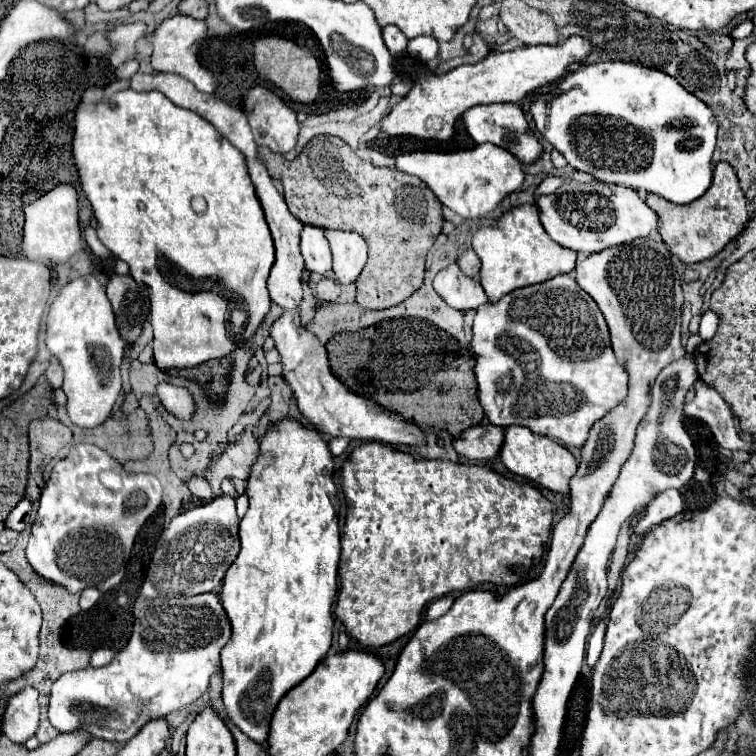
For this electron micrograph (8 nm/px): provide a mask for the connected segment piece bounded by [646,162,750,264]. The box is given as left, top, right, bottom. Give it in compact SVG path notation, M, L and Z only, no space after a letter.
M718 162L714 166L714 182L708 192L690 204L678 206L656 194L646 196L646 204L658 214L658 232L674 256L684 264L696 264L718 254L728 242L732 242L742 228L748 224L748 200L738 184L738 176L728 162Z

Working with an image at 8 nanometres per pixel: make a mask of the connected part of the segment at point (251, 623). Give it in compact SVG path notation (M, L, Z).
M284 416L278 422L272 422L270 428L266 430L262 442L260 442L260 450L258 456L250 468L250 476L248 476L248 486L246 486L246 494L250 498L250 508L246 512L246 516L240 520L240 554L236 556L236 560L232 562L232 566L228 568L226 576L224 576L224 584L220 590L220 602L232 622L232 638L230 642L222 648L222 680L224 680L224 688L222 688L222 702L224 708L228 712L228 718L254 742L266 746L266 738L268 738L268 724L270 718L274 714L276 704L280 702L280 698L292 690L296 684L300 684L308 674L312 674L312 670L316 668L316 664L328 654L330 646L332 646L332 628L334 628L334 618L332 618L332 604L336 598L336 568L338 568L338 560L340 560L340 528L338 528L338 512L336 506L340 506L338 500L338 490L334 486L332 480L332 472L334 472L334 460L332 460L332 452L328 448L328 442L322 438L322 434L314 428L314 426L304 426L298 418L292 416Z

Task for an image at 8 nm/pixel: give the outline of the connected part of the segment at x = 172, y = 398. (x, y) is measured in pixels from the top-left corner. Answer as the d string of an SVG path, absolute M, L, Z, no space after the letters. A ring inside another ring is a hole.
M158 384L158 396L160 402L170 410L174 416L186 420L194 412L194 400L188 390L184 388L174 388L172 384Z

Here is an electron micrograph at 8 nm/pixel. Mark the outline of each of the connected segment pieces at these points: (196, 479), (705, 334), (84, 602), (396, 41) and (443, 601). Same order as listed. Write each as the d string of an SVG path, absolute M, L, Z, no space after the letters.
M192 476L188 480L188 488L192 494L196 494L196 498L200 500L210 500L212 498L212 490L208 490L208 482L202 476Z
M706 310L704 316L702 316L702 322L700 322L700 336L702 338L712 338L718 330L718 314L714 310Z
M88 588L88 590L84 590L84 592L80 594L80 608L82 608L82 610L88 610L90 606L96 604L98 598L100 598L100 592L98 592L96 588Z
M384 26L382 28L382 38L384 38L384 44L388 46L390 54L402 54L406 52L406 46L408 46L408 38L400 32L400 28L396 26Z
M444 596L444 598L438 598L436 602L432 602L424 614L424 620L436 620L440 616L444 616L448 612L448 608L452 606L454 598L452 596Z

